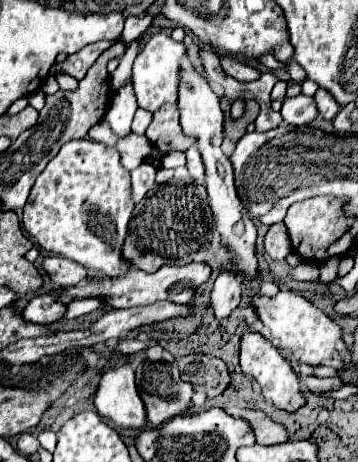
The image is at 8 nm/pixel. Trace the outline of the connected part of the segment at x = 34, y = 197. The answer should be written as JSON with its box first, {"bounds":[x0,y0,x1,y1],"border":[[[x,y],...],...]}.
{"bounds":[22,138,132,278],"border":[[[82,138],[64,144],[36,178],[24,204],[22,222],[44,250],[96,270],[104,278],[118,278],[132,268],[132,262],[120,254],[132,208],[130,172],[120,164],[118,152]]]}

